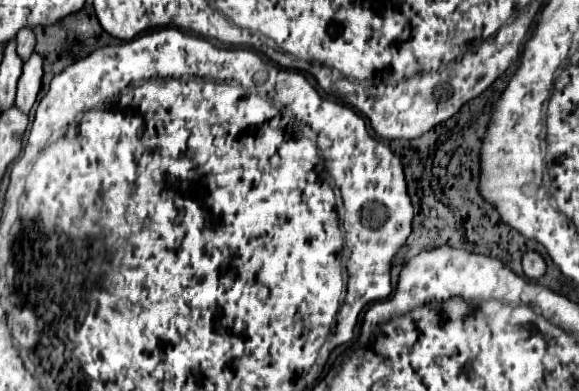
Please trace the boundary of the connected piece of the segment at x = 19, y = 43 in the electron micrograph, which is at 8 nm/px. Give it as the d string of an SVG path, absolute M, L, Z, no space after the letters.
M30 27L18 31L18 35L16 35L16 53L22 61L32 55L34 45L36 45L36 39L34 39L34 33L32 33Z

